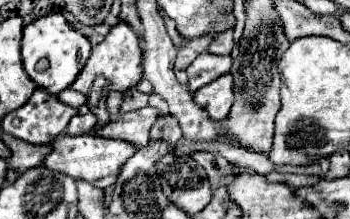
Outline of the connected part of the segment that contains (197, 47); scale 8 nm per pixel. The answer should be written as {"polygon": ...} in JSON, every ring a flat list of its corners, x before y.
{"polygon":[[213,32,207,33,205,34,205,37,187,41,187,43,179,49,177,61,175,61,175,75,177,75,179,83,187,85,187,73,185,73,185,69,191,65,191,61,193,61,197,55,201,55,201,53,207,51,207,47,209,47,209,43,211,43,214,36,215,33]]}

